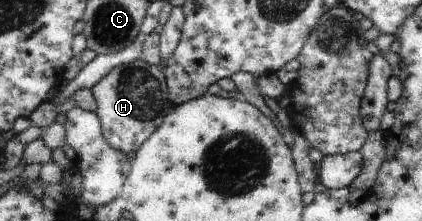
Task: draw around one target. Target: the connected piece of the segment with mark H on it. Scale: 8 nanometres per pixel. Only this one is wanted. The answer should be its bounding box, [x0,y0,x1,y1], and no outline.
[91,59,174,154]

